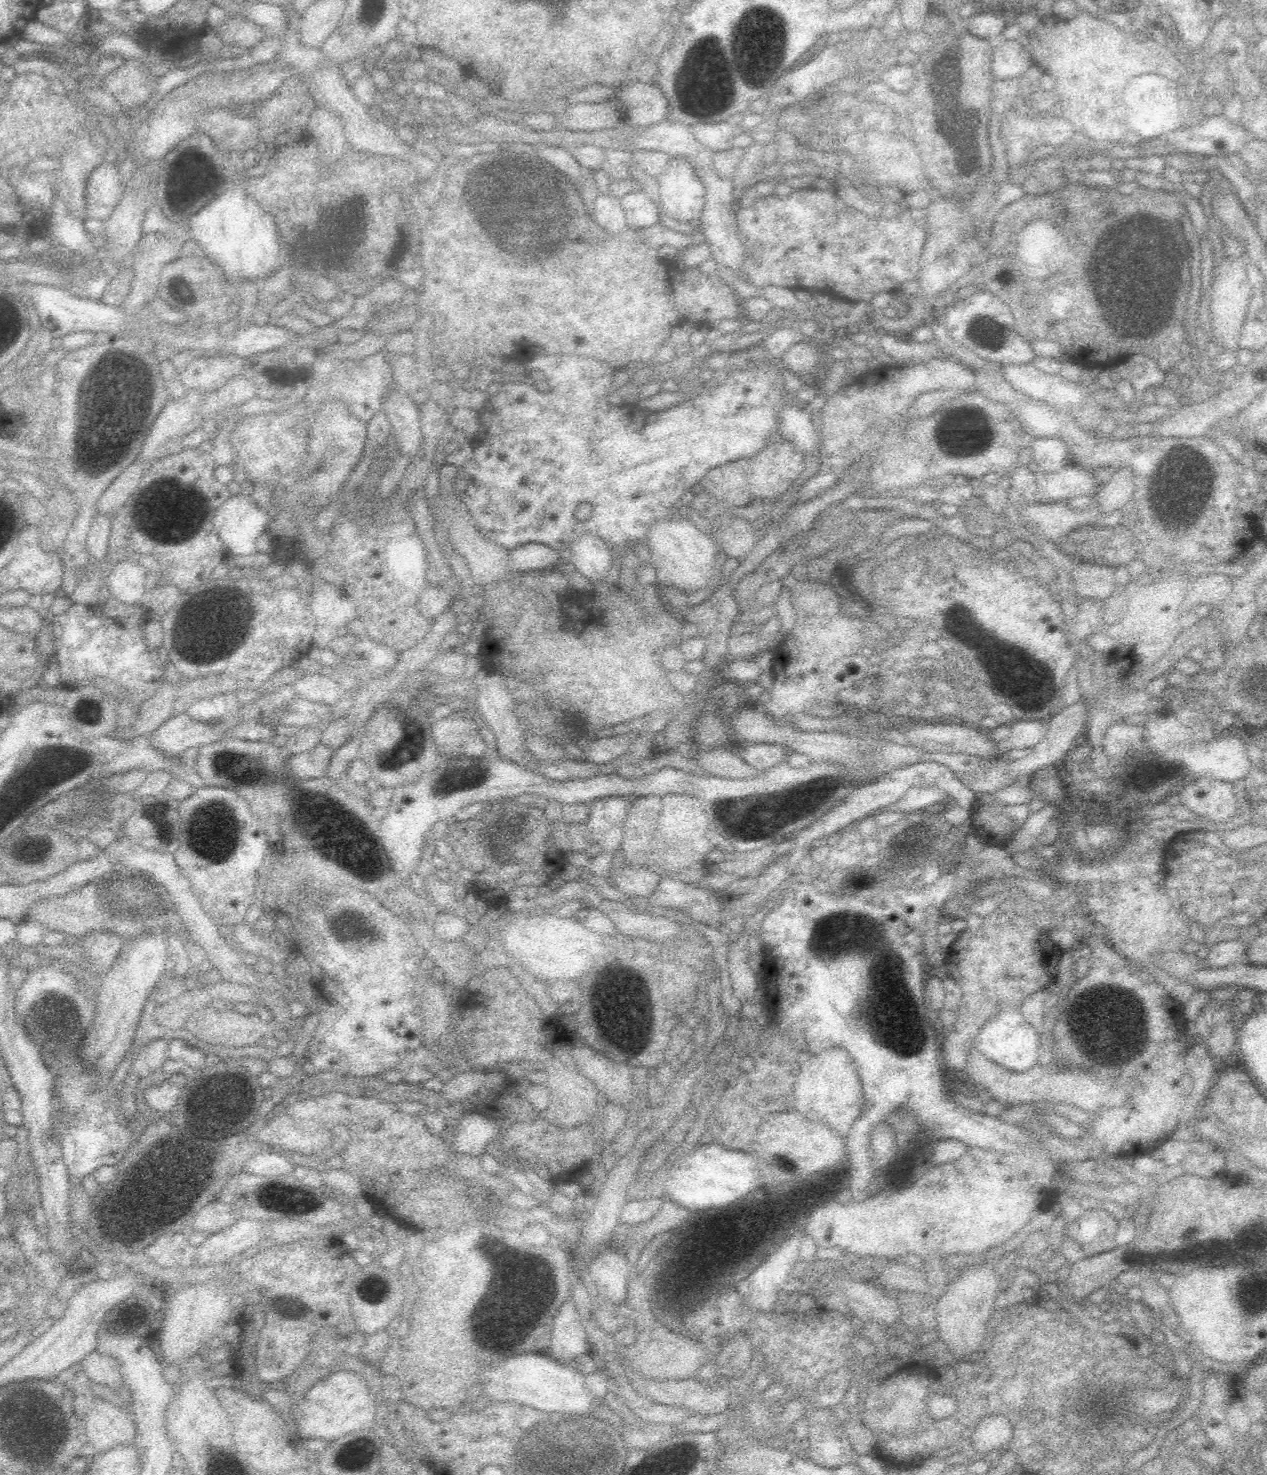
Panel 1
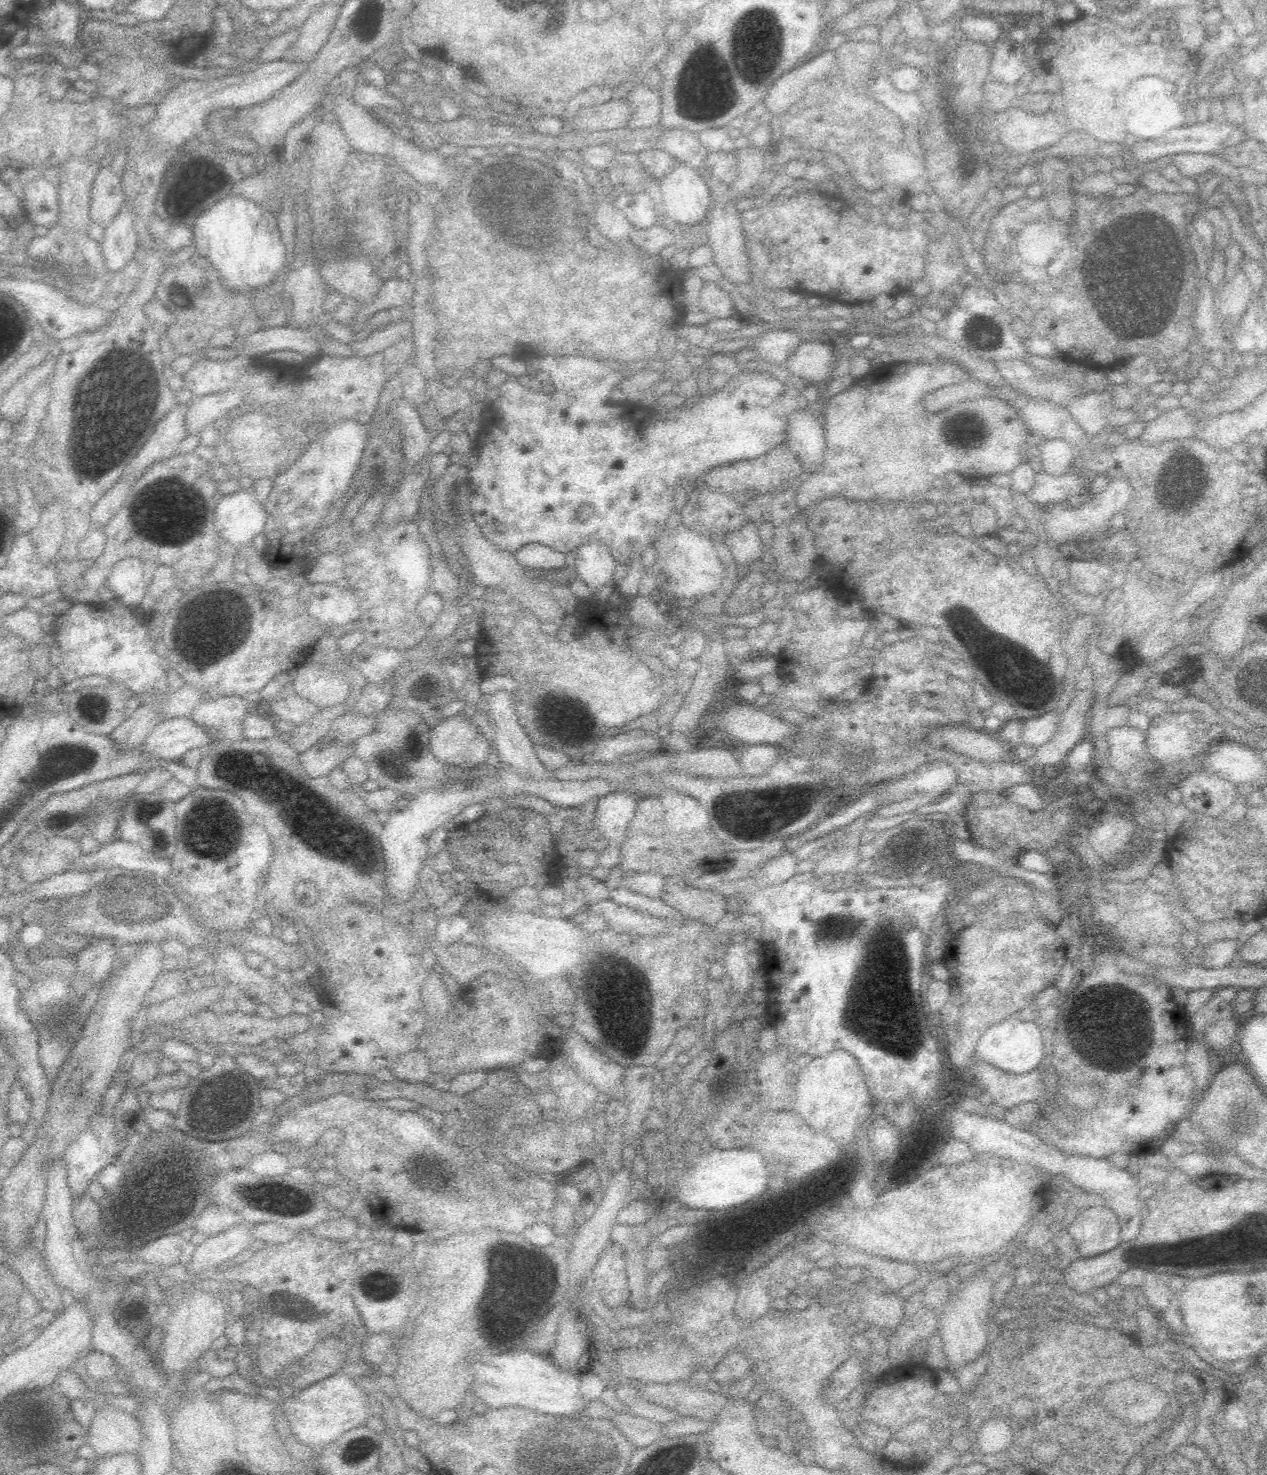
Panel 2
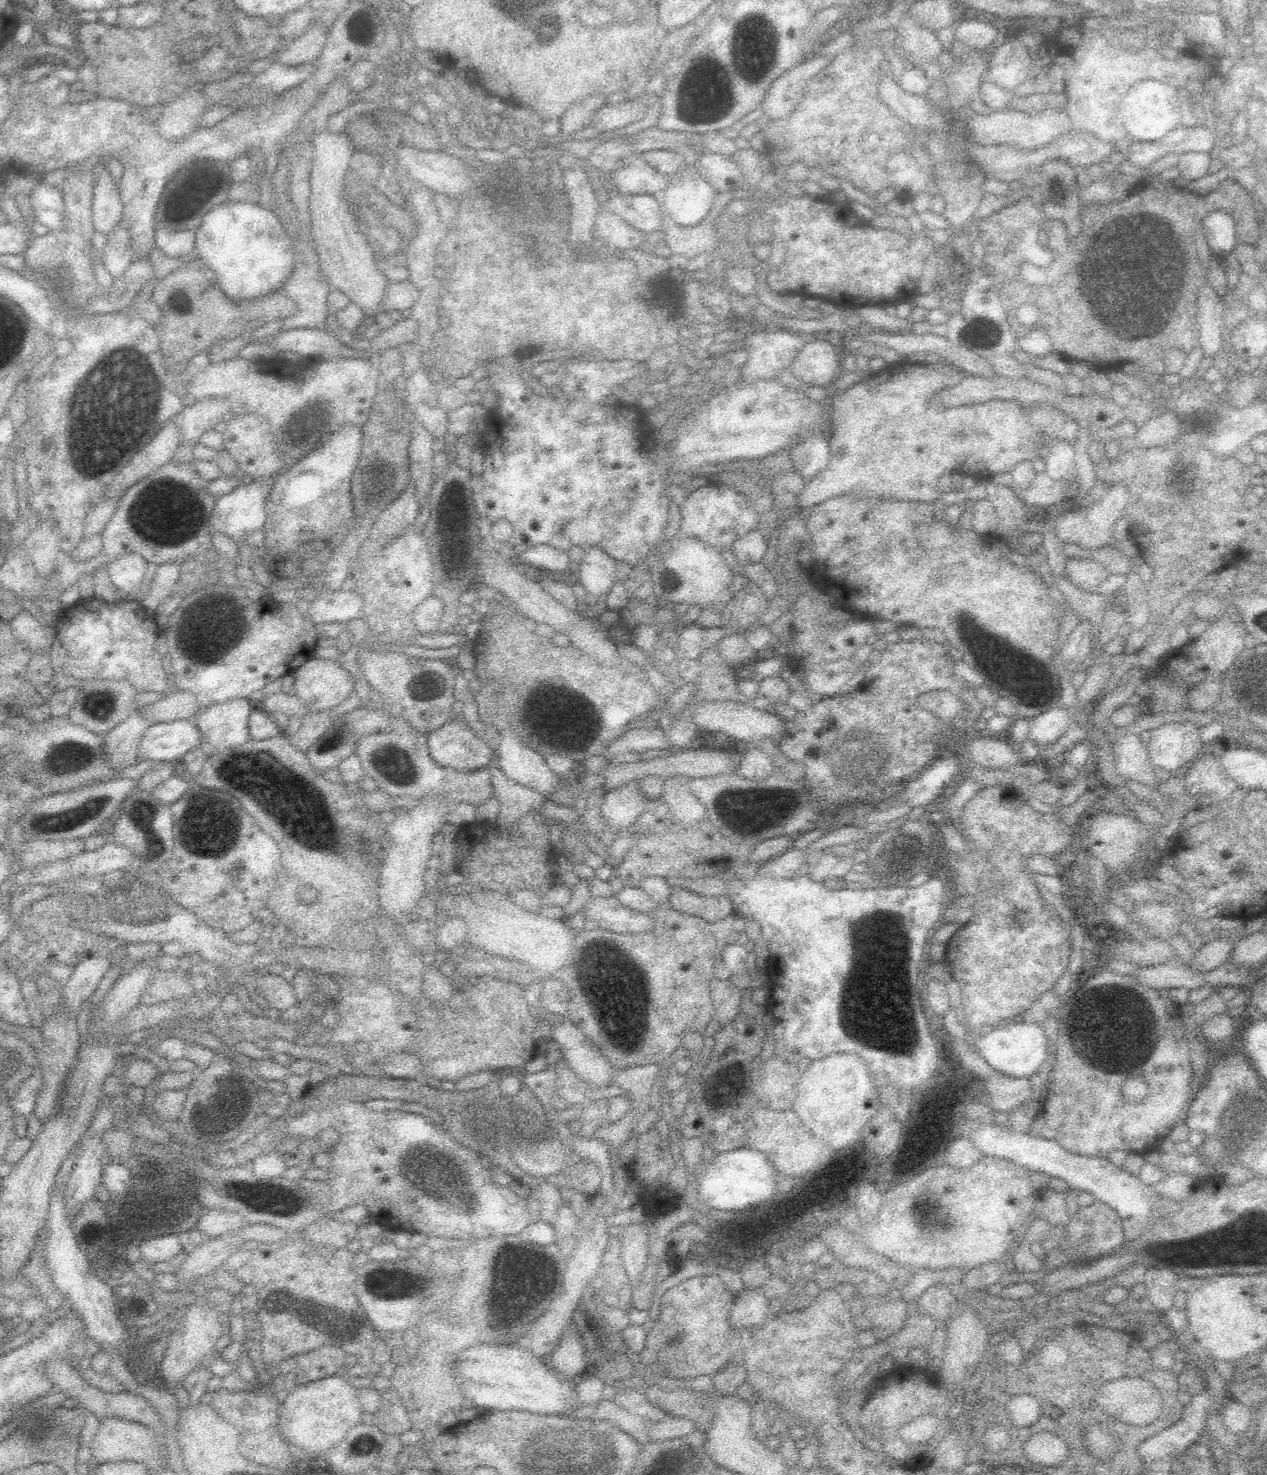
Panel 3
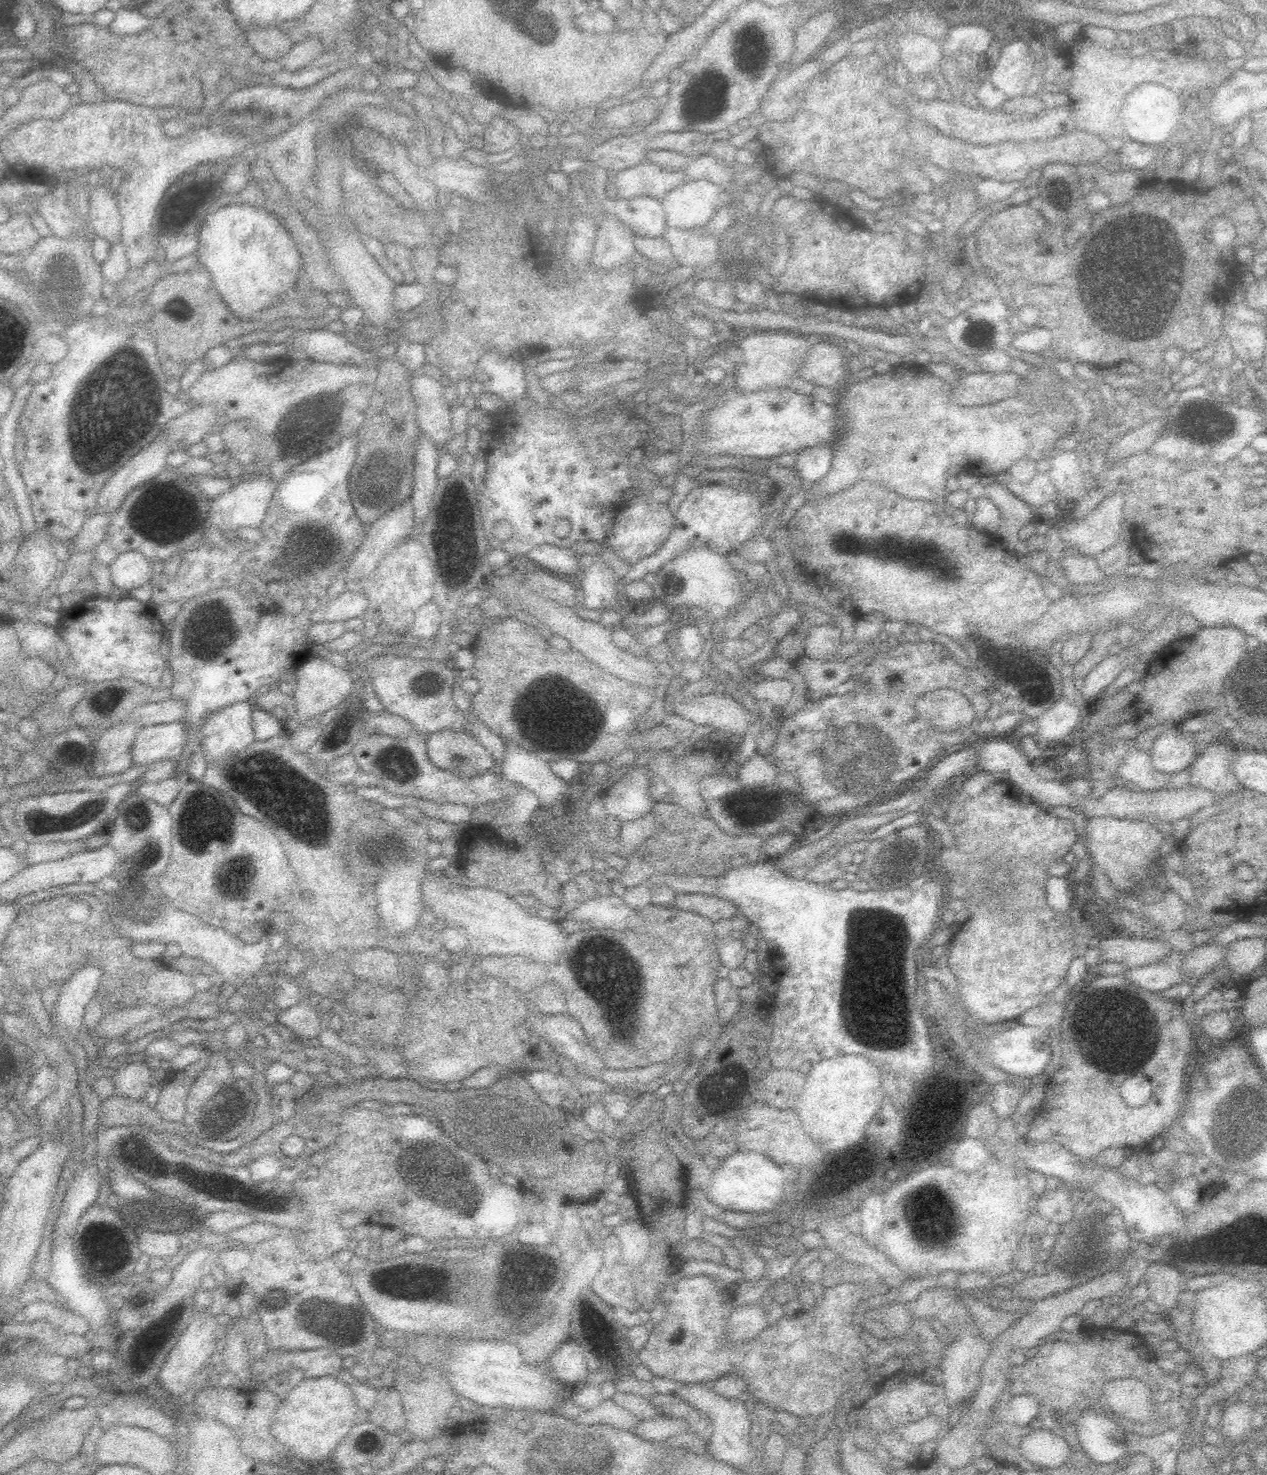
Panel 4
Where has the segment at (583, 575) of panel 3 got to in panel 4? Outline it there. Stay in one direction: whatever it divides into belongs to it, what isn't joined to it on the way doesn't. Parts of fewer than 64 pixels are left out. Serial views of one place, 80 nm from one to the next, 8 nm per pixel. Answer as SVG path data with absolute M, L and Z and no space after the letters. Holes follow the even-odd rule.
M600 558L584 572L582 592L586 594L586 606L592 610L612 610L618 602L618 576Z

